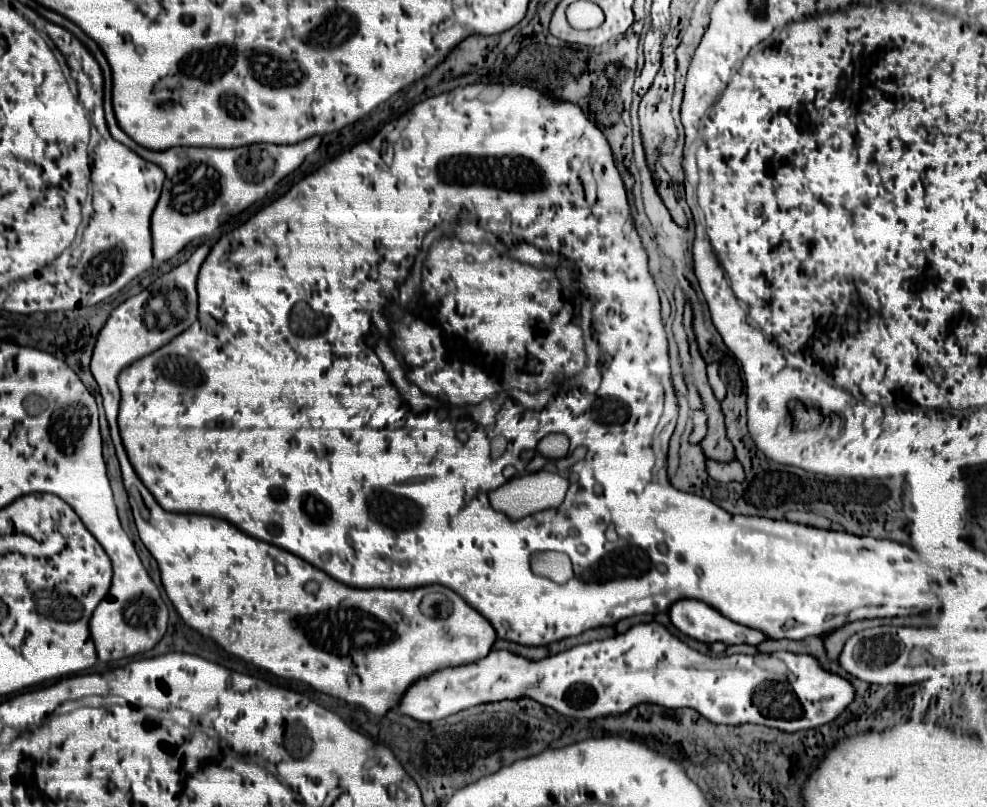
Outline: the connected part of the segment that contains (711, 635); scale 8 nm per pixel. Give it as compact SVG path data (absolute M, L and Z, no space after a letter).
M679 600L671 606L671 622L677 630L683 634L711 644L711 642L723 642L723 644L761 644L767 640L767 636L755 628L741 626L729 618L725 618L721 612L713 610L701 600Z

